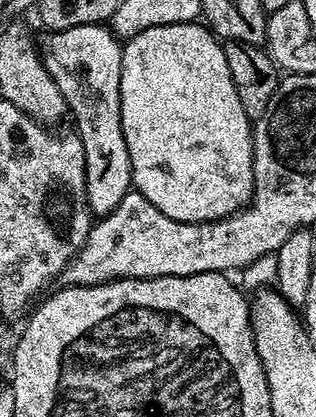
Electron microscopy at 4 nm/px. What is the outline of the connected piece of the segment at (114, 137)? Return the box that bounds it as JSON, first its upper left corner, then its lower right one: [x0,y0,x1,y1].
[38,24,133,211]

